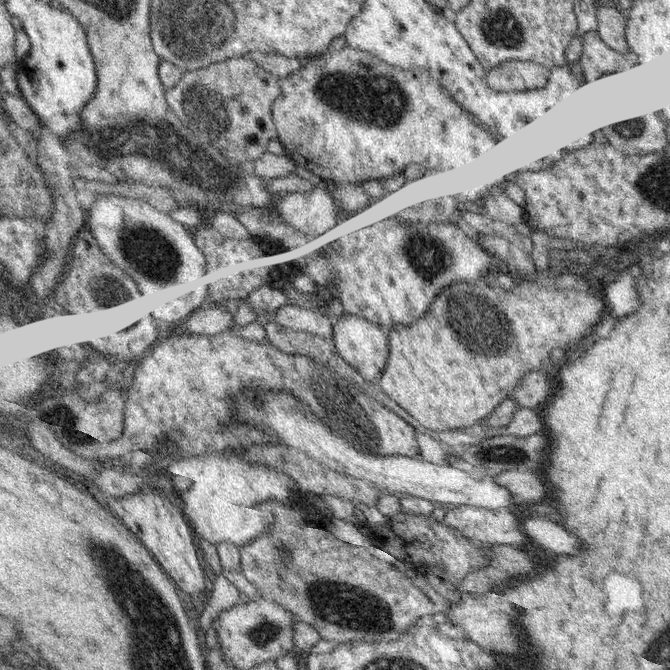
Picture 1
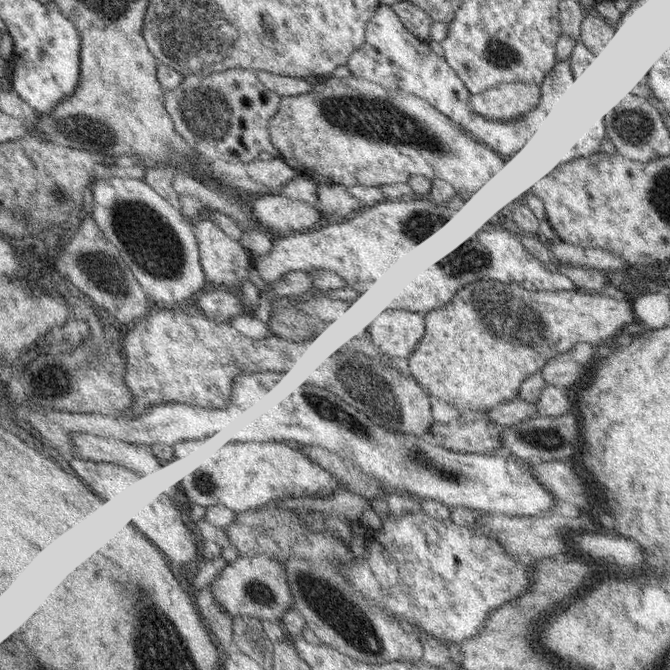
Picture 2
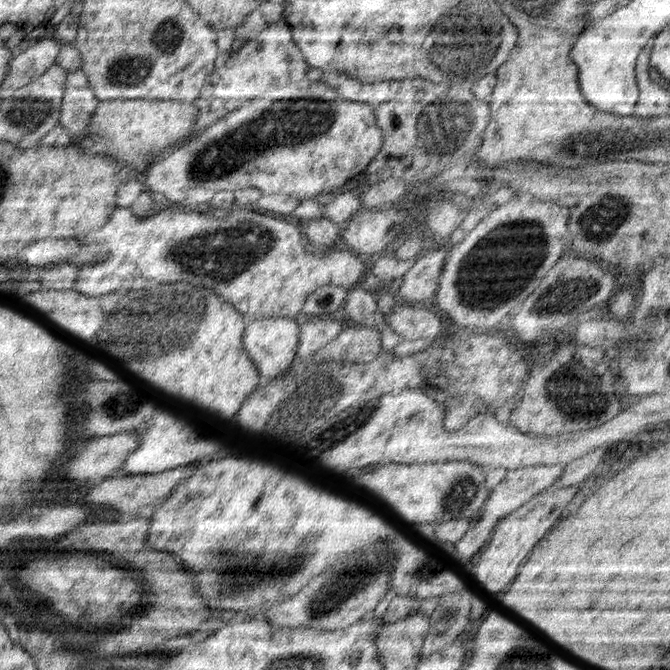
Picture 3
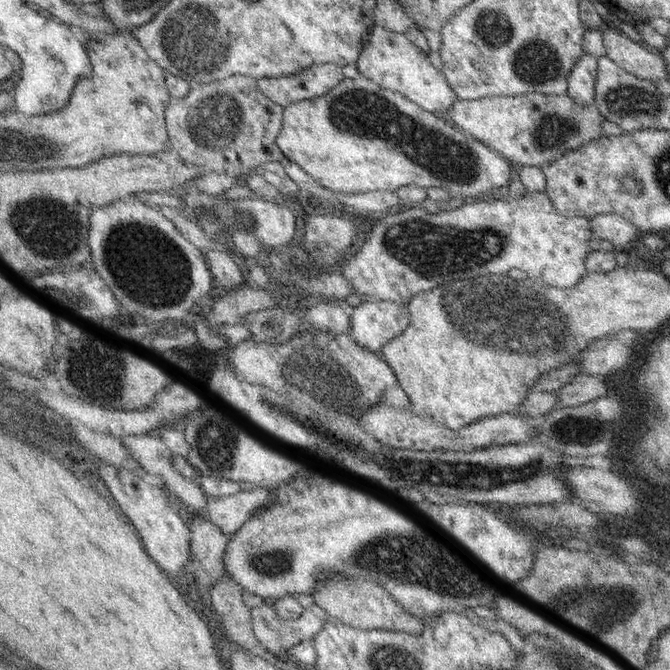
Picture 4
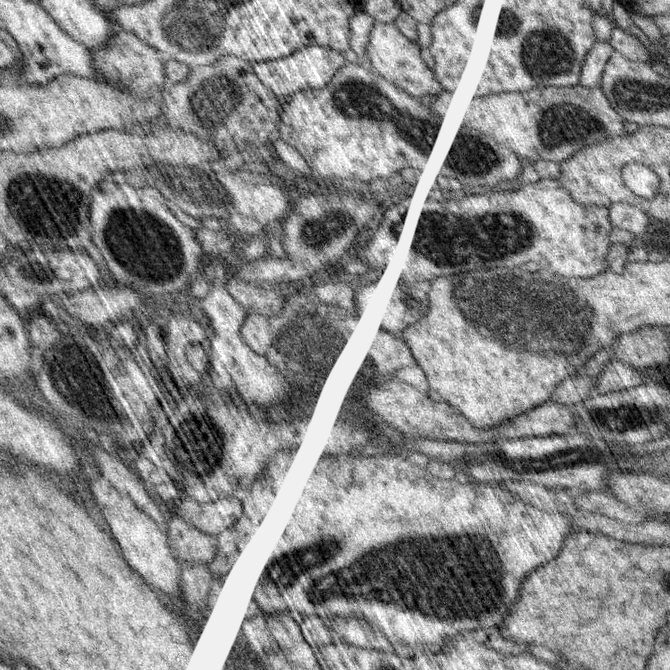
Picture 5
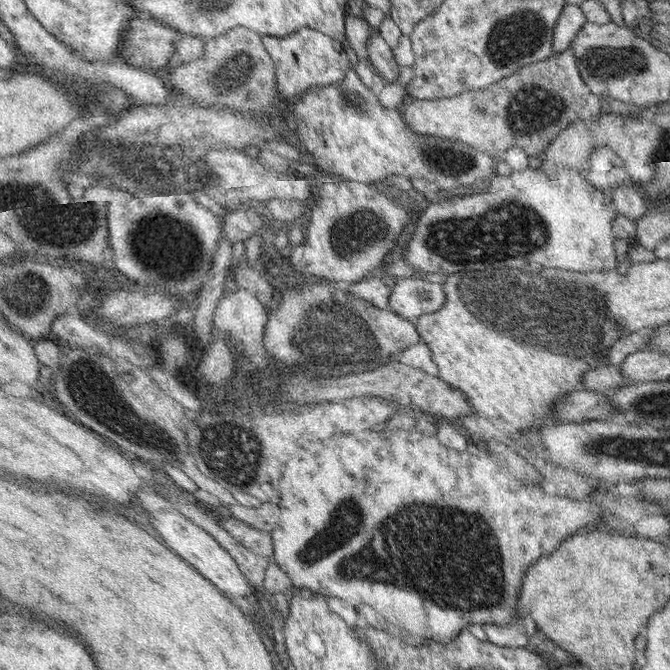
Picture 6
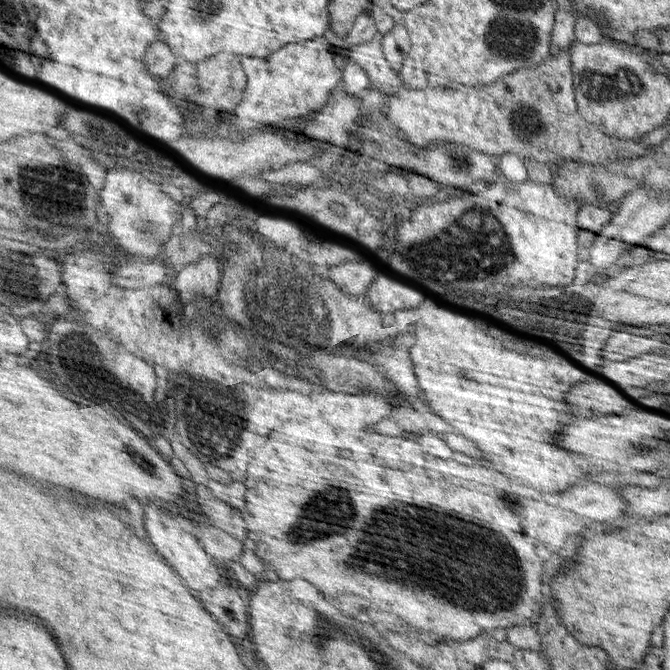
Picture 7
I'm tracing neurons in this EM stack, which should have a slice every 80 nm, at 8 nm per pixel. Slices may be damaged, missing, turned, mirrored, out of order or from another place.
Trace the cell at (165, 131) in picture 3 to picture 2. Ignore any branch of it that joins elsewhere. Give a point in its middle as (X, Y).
(510, 101)

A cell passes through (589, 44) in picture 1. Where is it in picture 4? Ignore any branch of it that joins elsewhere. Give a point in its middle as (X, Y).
(623, 99)

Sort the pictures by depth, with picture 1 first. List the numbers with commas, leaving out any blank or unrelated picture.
1, 2, 3, 4, 5, 6, 7

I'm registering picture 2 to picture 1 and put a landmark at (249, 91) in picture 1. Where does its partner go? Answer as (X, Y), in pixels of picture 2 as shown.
(253, 106)

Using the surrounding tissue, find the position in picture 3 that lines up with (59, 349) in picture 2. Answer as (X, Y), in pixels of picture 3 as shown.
(585, 379)

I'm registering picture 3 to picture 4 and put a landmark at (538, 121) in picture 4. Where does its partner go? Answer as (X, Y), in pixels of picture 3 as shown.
(120, 126)

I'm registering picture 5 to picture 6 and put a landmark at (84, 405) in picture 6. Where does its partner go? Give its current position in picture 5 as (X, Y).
(69, 393)

